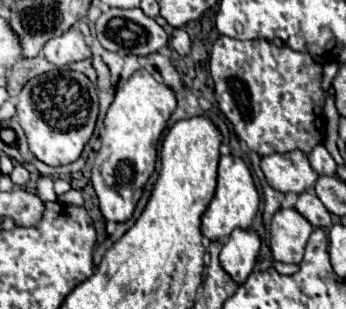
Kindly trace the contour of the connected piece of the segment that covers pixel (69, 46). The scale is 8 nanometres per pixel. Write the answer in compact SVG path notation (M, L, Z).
M72 28L66 34L52 38L52 42L44 46L44 56L56 66L68 66L90 58L90 48L86 46L82 34Z

